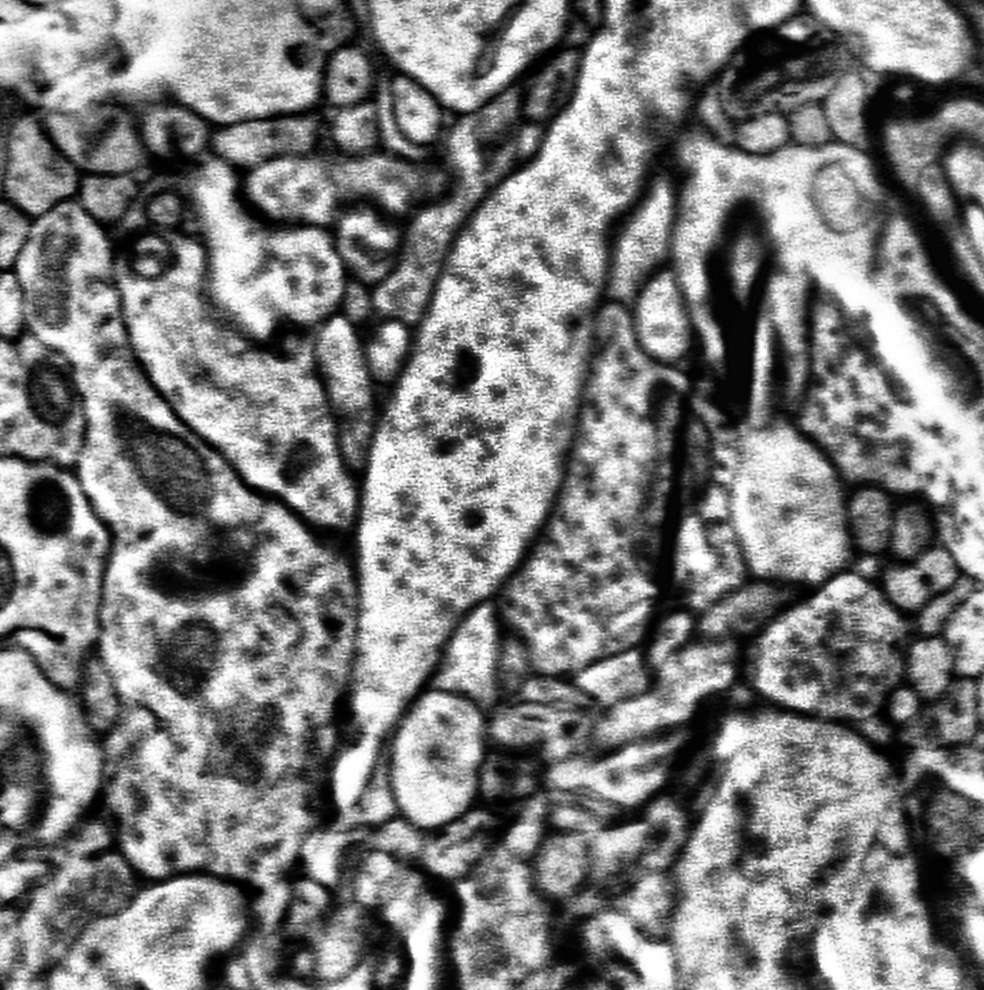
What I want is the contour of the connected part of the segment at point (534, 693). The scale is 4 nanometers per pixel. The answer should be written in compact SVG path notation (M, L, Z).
M528 678L518 695L524 701L504 708L490 720L490 736L504 748L541 748L553 761L575 757L588 735L593 735L594 720L588 713L590 701L564 678Z

